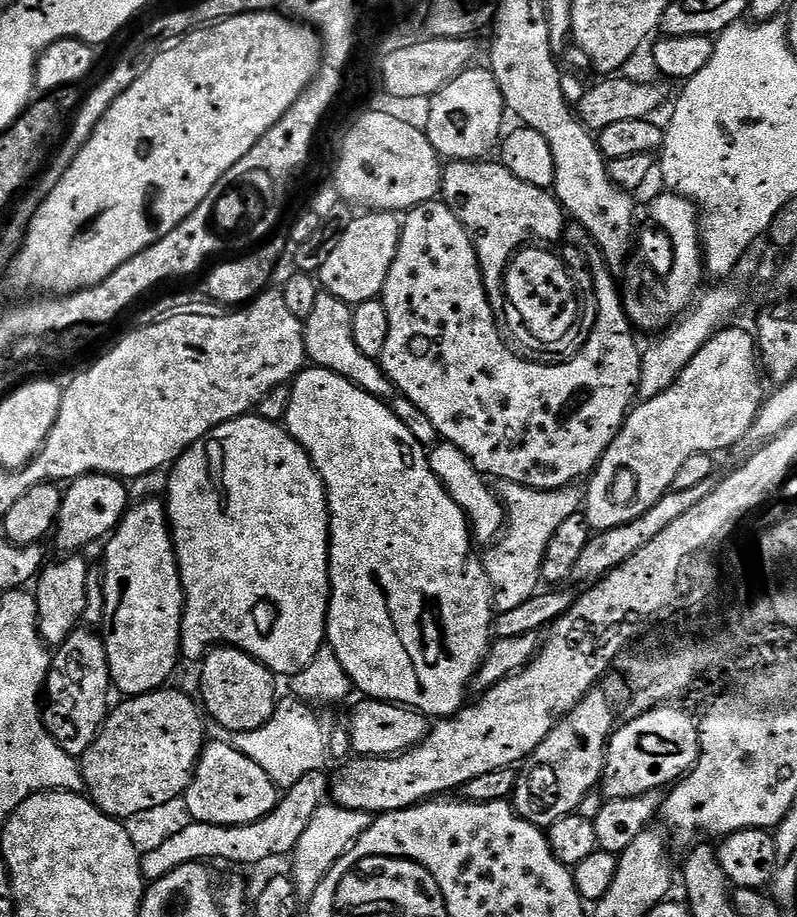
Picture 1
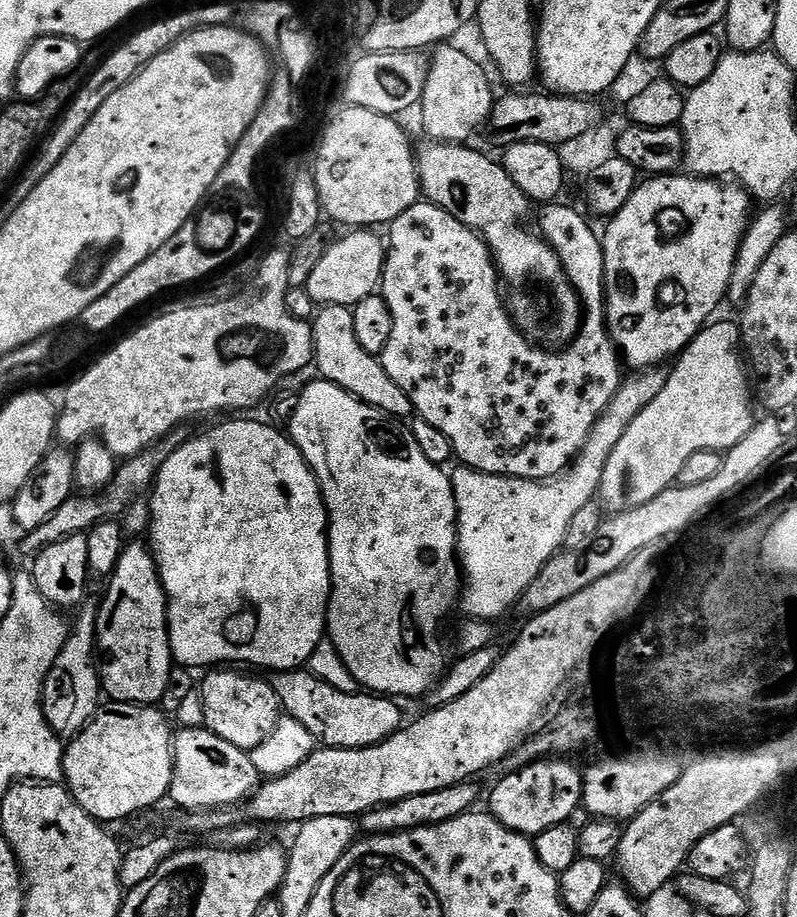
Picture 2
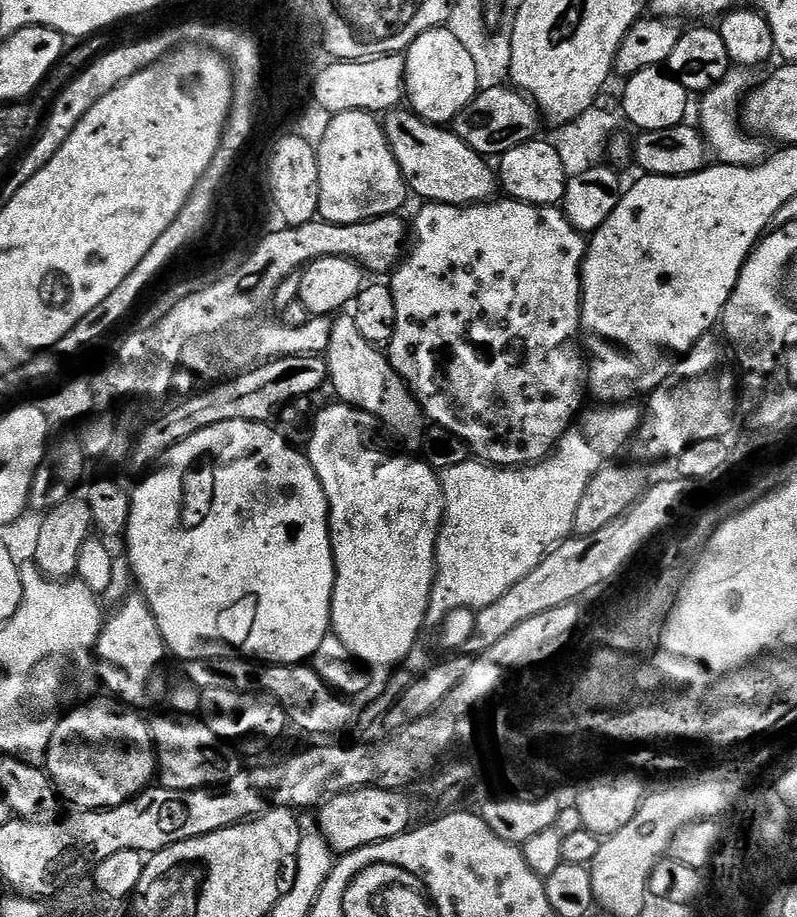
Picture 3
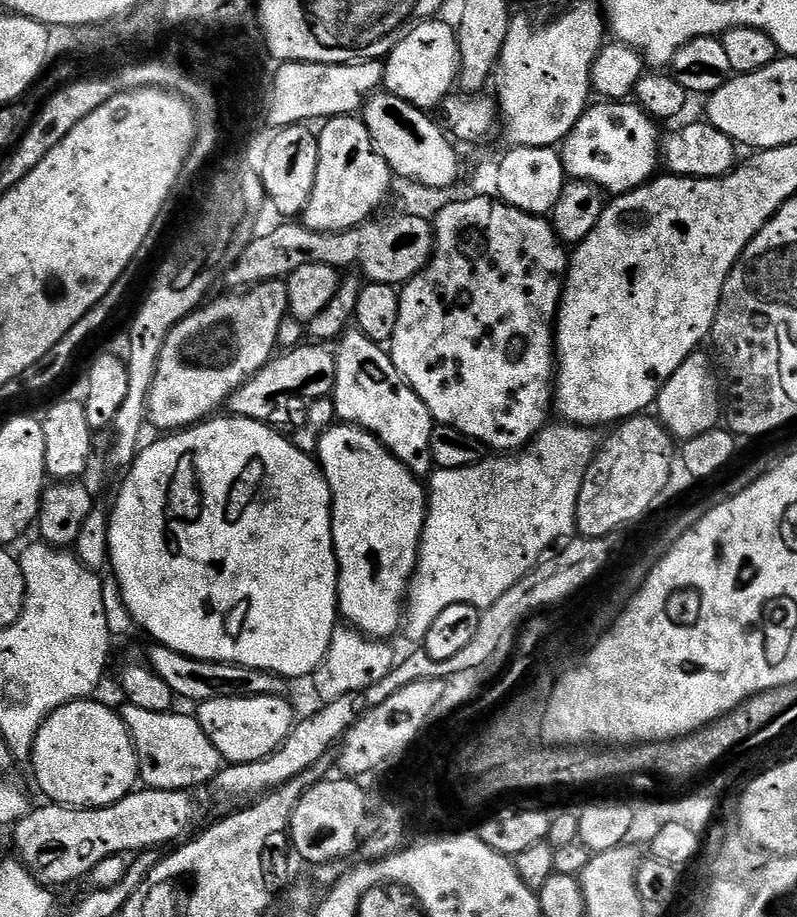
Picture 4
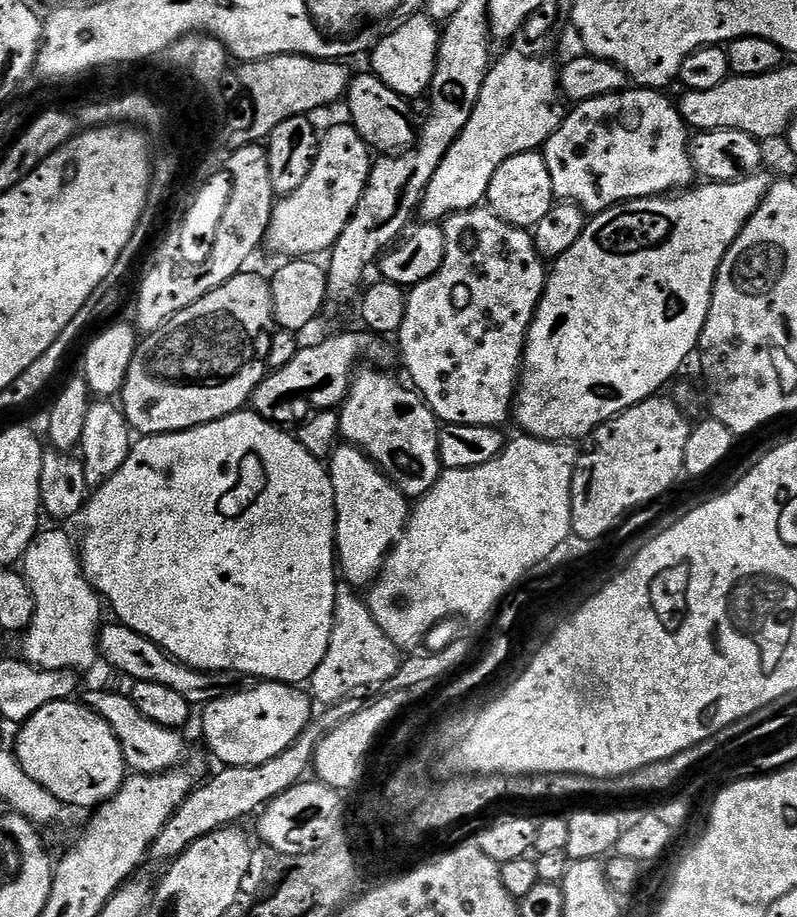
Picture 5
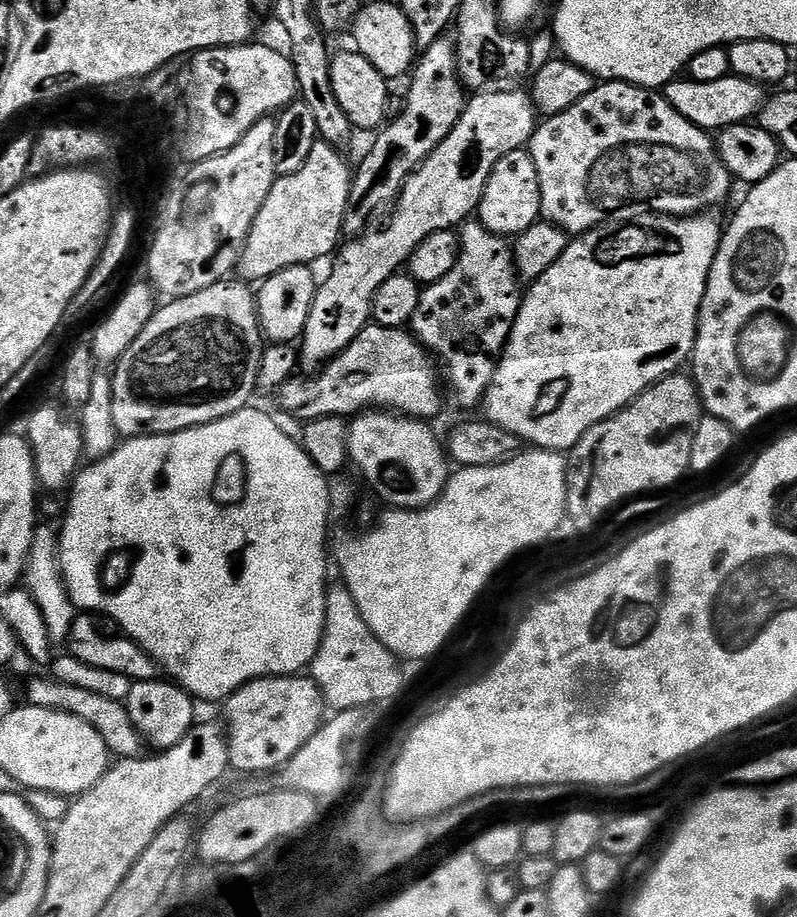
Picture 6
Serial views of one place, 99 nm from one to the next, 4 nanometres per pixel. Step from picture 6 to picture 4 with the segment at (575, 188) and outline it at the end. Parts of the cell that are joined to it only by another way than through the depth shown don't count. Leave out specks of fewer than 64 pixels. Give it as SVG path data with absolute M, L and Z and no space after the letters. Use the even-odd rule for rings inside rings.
M636 102L596 103L585 110L559 145L565 173L572 180L584 180L608 194L641 188L657 175L662 164L662 132L656 129L657 121Z

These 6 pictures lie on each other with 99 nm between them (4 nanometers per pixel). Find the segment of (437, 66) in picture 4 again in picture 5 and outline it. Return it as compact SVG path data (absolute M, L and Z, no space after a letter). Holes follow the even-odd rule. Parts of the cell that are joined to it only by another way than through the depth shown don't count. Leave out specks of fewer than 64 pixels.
M419 15L402 21L396 29L393 27L391 31L381 36L370 53L371 71L374 75L387 88L405 98L420 95L423 97L431 89L434 70L436 69L436 55L440 49L441 29L437 27L431 16Z

